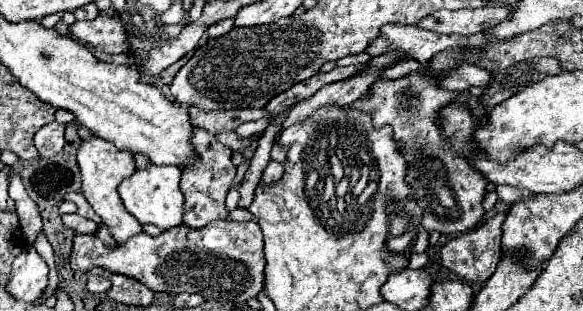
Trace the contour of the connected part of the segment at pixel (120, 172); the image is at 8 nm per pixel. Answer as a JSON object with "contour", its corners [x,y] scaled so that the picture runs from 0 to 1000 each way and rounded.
{"contour":[[[151,437],[134,469],[130,521],[134,521],[137,559],[141,559],[141,624],[154,650],[161,682],[178,707],[178,727],[189,733],[199,778],[202,785],[216,778],[223,759],[233,759],[237,746],[244,746],[244,727],[233,714],[233,701],[226,701],[226,688],[220,688],[220,675],[213,675],[213,656],[206,650],[206,630],[199,617],[199,598],[213,572],[226,566],[233,547],[226,495],[220,482],[202,482],[192,457],[185,457],[178,444]]]}

